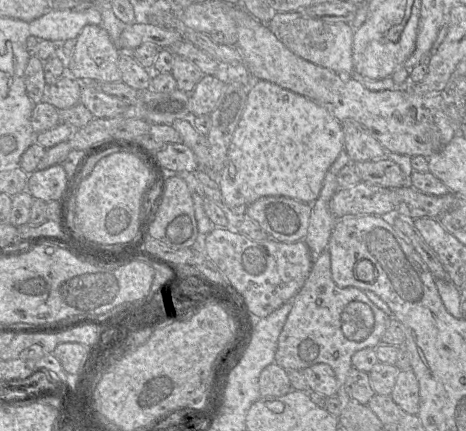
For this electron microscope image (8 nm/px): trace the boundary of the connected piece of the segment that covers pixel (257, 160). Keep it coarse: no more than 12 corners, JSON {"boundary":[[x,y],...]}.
{"boundary":[[257,80],[219,175],[234,211],[313,204],[344,149],[328,109]]}

